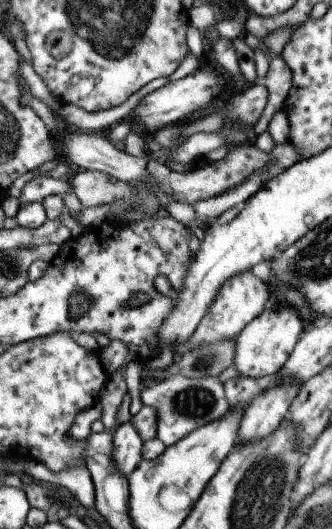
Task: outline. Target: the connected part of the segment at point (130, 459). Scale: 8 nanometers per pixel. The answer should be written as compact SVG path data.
M132 419L116 428L115 451L113 451L112 458L115 461L115 471L123 473L129 479L129 476L144 459L144 442Z

